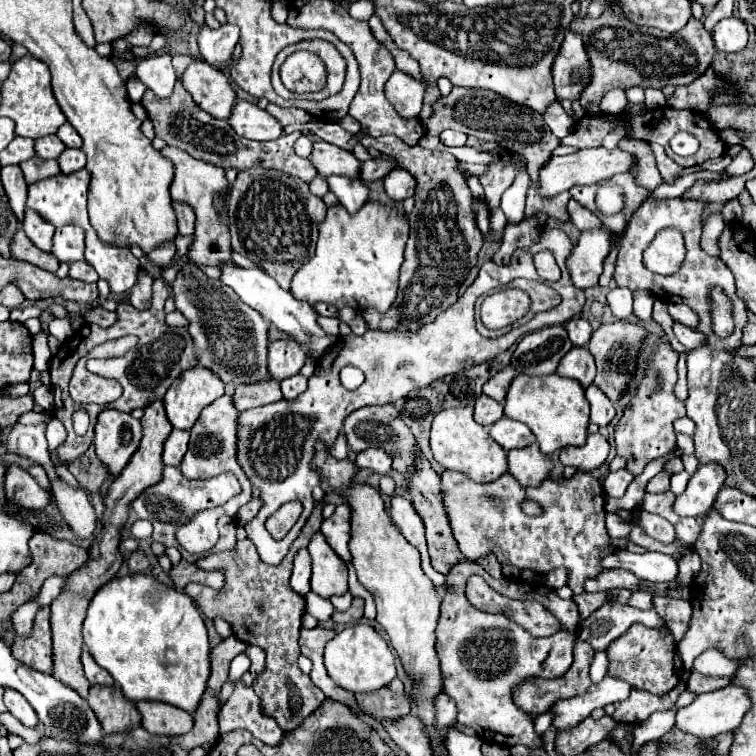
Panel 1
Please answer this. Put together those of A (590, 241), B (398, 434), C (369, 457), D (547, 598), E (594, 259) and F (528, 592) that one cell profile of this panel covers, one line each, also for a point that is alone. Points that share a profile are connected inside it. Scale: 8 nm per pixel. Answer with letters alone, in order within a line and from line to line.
A E
B
C
D F

